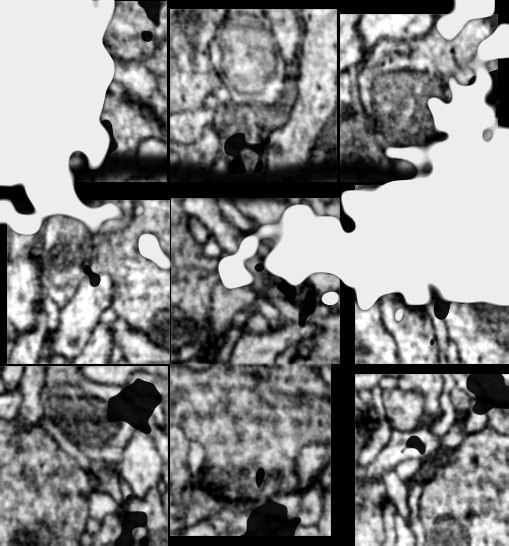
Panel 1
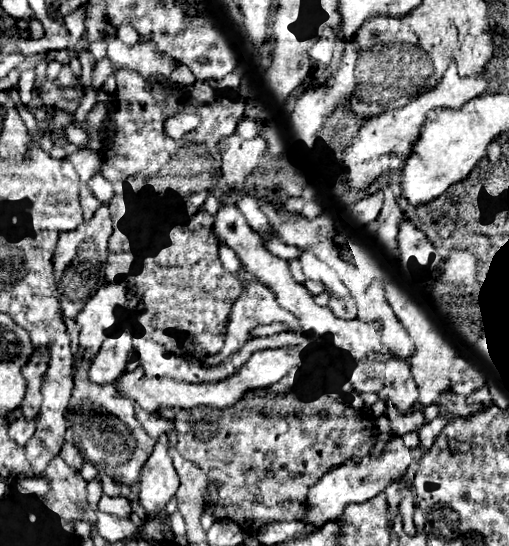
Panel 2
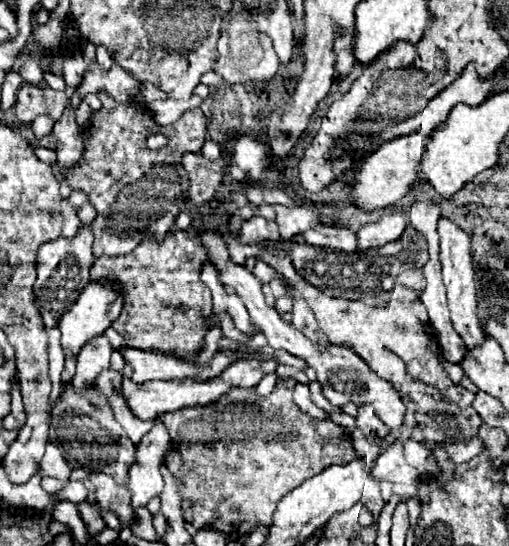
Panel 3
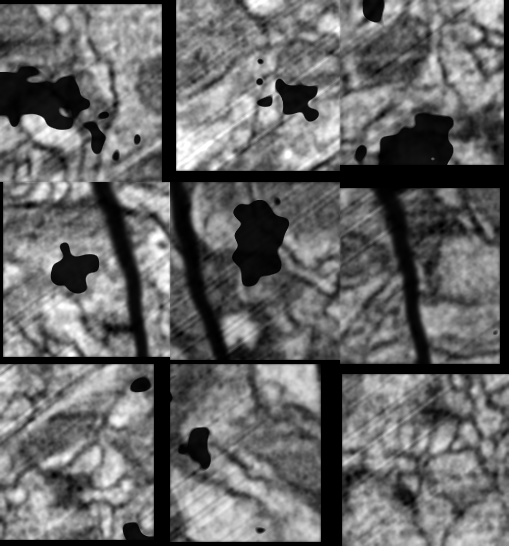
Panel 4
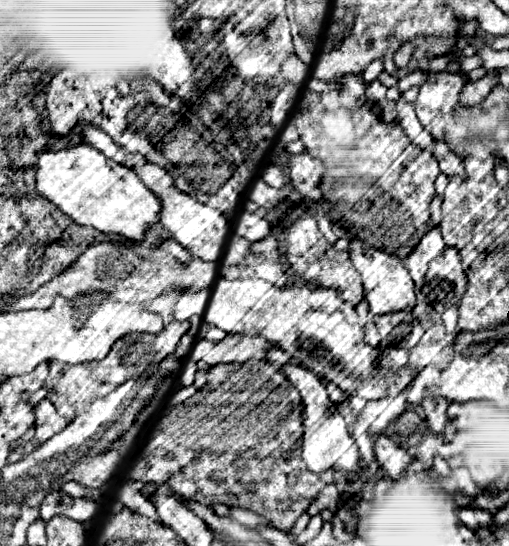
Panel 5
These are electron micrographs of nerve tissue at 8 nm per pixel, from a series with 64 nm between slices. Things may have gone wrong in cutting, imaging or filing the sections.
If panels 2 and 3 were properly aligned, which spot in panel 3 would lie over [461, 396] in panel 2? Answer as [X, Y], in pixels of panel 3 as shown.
[449, 411]

